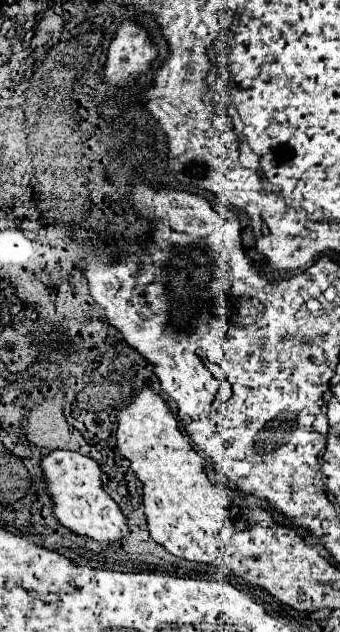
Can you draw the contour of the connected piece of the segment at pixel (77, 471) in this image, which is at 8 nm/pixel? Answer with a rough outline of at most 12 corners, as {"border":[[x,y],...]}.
{"border":[[53,450],[41,466],[65,528],[99,542],[129,534],[95,460]]}

